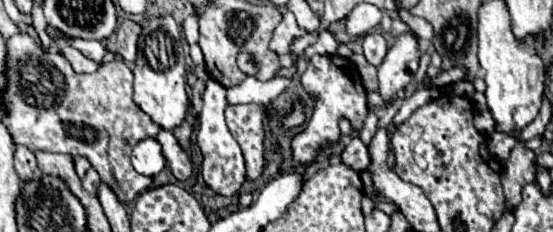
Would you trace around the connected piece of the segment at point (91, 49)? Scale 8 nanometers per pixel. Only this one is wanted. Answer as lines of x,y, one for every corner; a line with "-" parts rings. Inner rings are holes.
59,34
63,40
67,40
69,42
69,46
73,46
73,48
77,48
77,50
81,50
87,58
91,58
91,60
95,60
95,62
101,62
101,58
105,56
105,46
101,44
101,42
97,42
97,40
83,40
83,38
67,38
65,34

